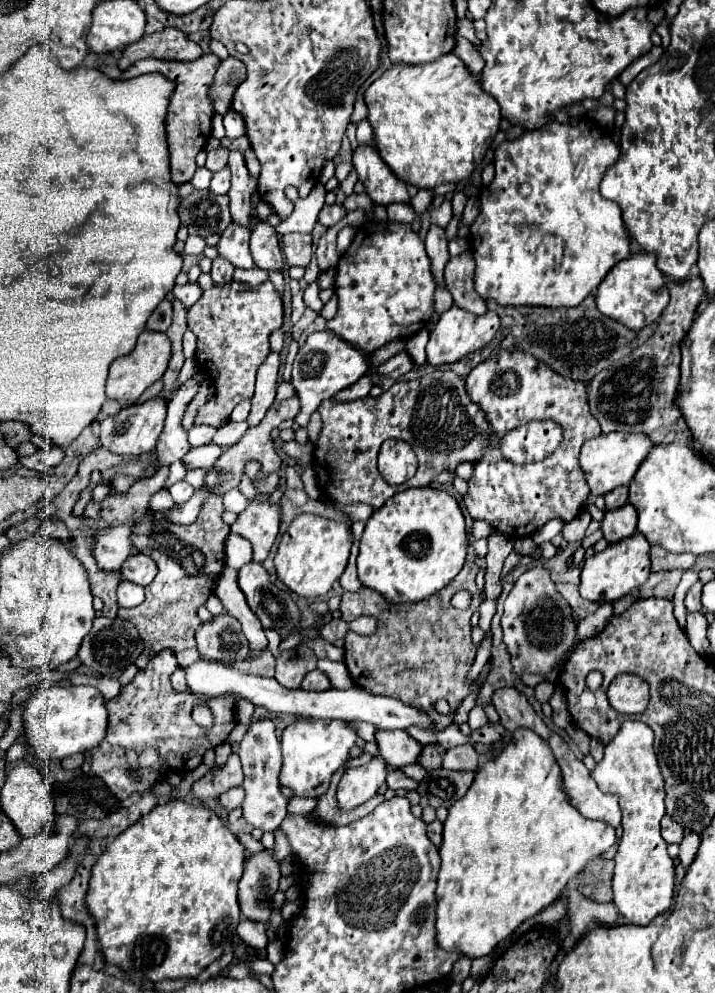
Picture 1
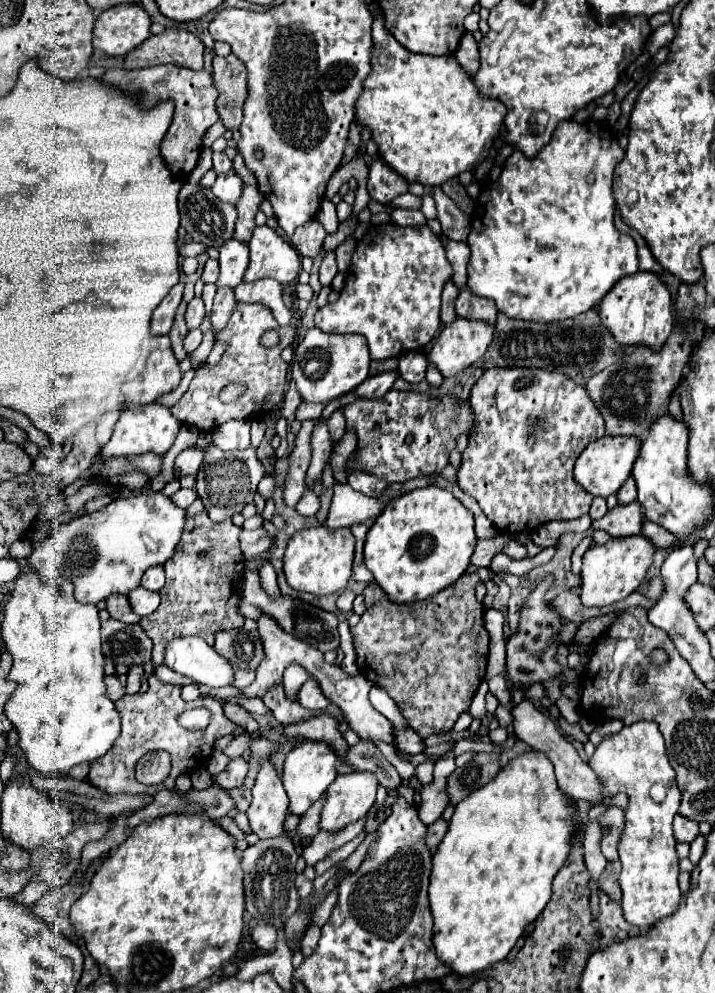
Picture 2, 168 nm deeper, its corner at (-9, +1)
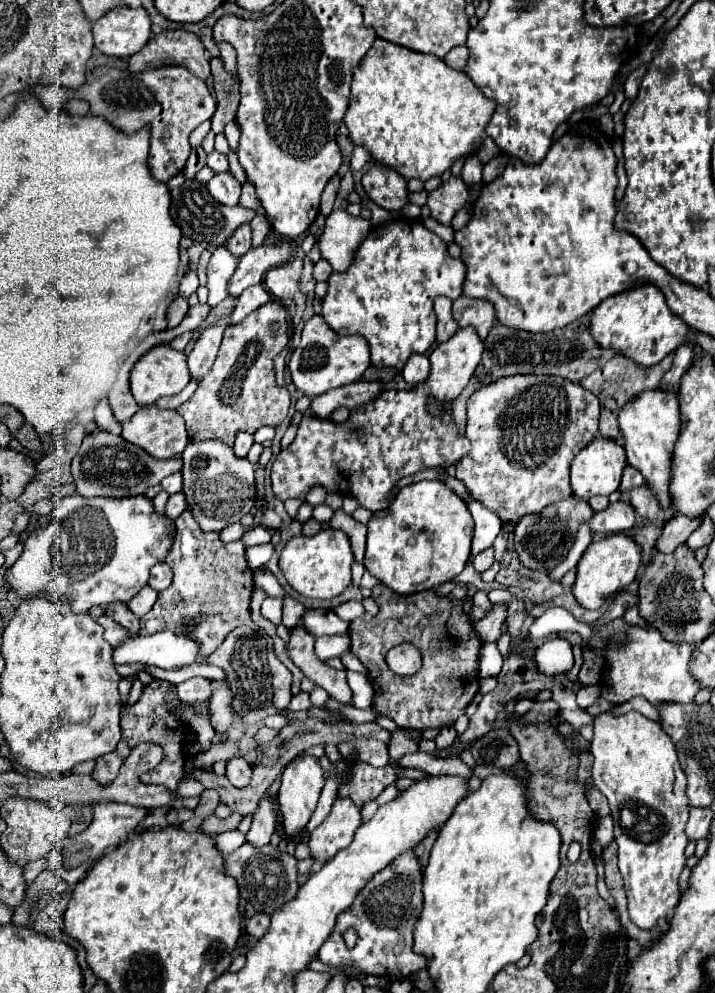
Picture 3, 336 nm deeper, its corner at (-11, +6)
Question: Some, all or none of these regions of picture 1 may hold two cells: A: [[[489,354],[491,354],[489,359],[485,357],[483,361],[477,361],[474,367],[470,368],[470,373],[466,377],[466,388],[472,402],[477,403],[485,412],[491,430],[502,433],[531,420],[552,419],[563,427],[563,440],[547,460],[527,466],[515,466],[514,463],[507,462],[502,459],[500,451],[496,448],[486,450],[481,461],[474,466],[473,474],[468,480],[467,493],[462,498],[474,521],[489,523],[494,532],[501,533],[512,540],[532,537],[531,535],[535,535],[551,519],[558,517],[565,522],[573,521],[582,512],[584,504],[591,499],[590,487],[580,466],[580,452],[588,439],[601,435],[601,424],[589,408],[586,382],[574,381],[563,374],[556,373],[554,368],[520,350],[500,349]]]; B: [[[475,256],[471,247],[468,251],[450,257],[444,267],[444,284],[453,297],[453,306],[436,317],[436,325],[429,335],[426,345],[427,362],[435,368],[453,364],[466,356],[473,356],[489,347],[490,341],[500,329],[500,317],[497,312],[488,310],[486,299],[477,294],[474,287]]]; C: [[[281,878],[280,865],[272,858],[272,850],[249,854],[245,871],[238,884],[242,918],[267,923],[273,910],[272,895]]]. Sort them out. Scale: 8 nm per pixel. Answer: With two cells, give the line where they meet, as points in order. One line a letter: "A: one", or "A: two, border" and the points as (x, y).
A: one
B: two, border (454, 304), (474, 314), (482, 314), (488, 311)
C: one

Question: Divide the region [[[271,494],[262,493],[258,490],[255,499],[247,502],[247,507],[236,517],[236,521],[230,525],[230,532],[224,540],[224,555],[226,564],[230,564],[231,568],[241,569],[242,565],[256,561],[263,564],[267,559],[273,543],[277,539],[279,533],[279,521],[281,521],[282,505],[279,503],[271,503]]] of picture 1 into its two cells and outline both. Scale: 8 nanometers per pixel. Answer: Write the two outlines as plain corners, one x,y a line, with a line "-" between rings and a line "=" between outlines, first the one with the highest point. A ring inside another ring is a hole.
258,490
255,499
247,502
247,507
230,525
230,532
237,533
252,545
252,561
263,564
279,533
282,505
271,503
271,494
=
228,532
224,540
224,555
226,564
239,570
242,565
252,561
252,545
243,536

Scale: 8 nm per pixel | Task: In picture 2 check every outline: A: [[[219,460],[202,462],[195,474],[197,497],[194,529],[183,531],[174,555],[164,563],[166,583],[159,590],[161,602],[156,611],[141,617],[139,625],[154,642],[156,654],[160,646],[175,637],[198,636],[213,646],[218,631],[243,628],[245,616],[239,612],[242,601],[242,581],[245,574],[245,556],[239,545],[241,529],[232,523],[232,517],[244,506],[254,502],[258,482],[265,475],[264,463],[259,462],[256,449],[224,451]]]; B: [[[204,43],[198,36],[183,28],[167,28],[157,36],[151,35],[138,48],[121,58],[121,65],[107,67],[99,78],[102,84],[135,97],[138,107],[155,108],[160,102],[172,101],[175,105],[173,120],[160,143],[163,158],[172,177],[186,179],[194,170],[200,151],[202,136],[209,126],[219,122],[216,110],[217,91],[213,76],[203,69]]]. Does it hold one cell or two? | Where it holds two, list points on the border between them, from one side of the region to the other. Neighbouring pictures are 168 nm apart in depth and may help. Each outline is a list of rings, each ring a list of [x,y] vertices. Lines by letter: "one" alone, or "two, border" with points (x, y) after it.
A: two, border (200, 499), (207, 514), (214, 521), (220, 522), (230, 519)
B: two, border (121, 66), (135, 69), (163, 63), (175, 63), (189, 69), (203, 69)

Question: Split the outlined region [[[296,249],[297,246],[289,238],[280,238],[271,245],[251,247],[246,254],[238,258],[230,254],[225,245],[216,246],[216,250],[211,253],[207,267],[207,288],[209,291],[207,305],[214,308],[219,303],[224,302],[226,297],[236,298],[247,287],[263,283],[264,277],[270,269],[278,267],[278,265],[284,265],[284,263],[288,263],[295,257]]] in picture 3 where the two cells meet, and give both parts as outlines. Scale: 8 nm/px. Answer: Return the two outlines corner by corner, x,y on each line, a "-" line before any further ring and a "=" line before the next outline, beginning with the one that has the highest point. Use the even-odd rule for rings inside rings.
280,238
271,245
251,247
239,258
238,267
230,278
227,285
229,296
236,298
247,287
263,283
270,269
284,265
295,257
296,249
297,246
289,238
=
225,245
216,246
216,250
211,253
207,267
207,288
209,291
207,305
209,307
214,308
224,302
226,297
229,297
227,285
229,285
238,263
239,258
230,254

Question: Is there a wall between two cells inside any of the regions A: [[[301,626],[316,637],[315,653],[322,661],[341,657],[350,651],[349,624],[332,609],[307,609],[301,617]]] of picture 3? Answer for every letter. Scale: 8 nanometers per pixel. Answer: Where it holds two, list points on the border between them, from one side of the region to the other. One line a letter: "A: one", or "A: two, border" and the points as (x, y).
A: two, border (347, 634), (325, 634), (316, 638)

